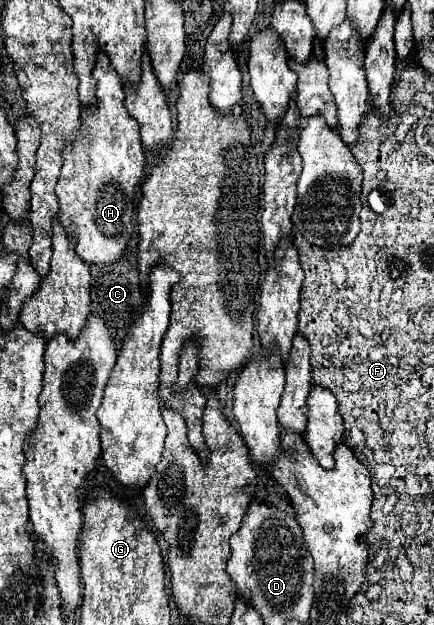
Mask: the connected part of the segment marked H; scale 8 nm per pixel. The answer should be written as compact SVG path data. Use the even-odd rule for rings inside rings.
M101 54L95 66L97 110L81 110L77 140L65 150L61 178L55 194L59 198L59 224L75 240L75 252L89 266L117 262L133 236L135 194L145 176L145 152L139 136L139 124L125 110L125 88L111 68L109 58Z

